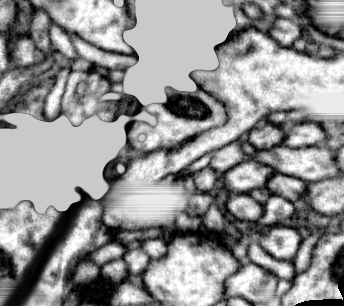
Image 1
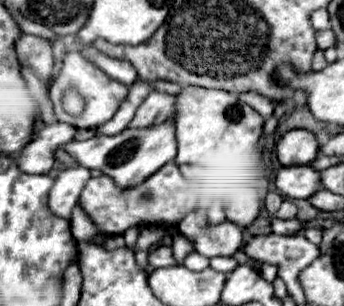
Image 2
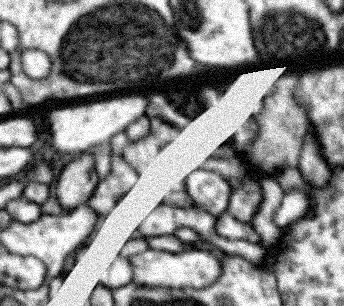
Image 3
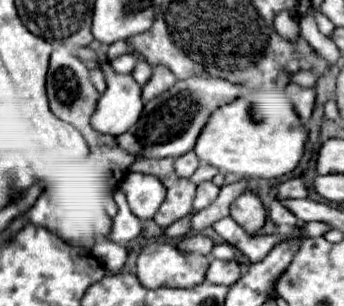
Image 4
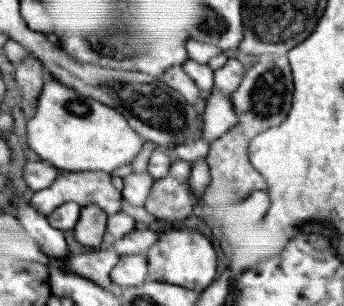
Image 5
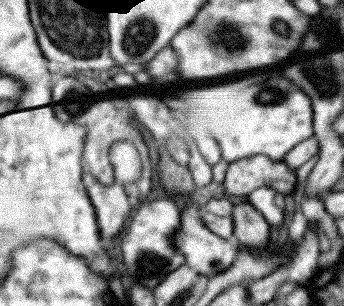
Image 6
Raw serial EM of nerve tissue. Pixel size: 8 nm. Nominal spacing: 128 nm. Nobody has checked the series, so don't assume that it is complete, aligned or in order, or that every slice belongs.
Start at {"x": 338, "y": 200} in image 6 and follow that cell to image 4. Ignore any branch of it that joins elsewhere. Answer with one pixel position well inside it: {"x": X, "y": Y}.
{"x": 312, "y": 230}

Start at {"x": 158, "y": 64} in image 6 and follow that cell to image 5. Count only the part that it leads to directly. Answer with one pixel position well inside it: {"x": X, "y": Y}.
{"x": 200, "y": 53}

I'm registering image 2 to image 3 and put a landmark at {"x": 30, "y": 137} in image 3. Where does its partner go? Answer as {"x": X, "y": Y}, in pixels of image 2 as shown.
{"x": 296, "y": 155}

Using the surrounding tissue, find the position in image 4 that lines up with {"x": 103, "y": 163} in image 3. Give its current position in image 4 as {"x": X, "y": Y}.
{"x": 218, "y": 190}

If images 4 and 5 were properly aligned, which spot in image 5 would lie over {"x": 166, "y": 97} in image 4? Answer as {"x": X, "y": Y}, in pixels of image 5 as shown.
{"x": 179, "y": 100}

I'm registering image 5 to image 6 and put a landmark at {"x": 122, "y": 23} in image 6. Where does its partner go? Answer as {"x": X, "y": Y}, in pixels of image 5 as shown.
{"x": 220, "y": 2}

